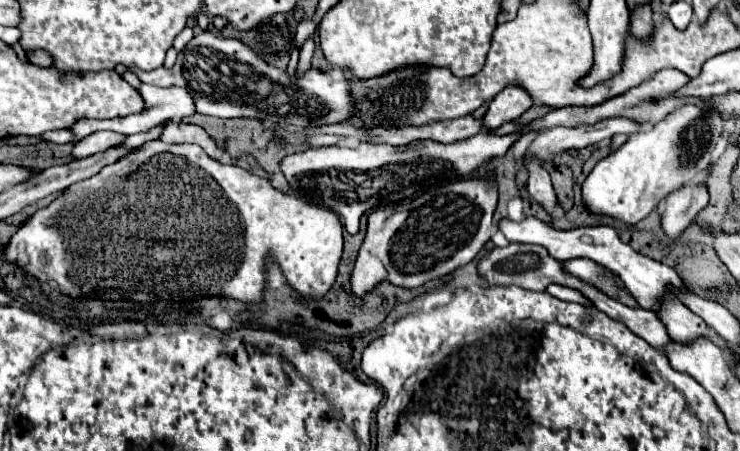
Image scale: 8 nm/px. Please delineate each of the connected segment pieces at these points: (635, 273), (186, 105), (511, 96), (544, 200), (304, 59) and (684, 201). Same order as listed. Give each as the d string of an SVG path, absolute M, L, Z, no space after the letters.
M525 217L523 221L501 219L499 231L503 231L503 235L511 243L535 243L535 245L545 247L549 251L549 255L555 257L557 261L575 259L575 257L593 259L595 263L599 263L599 265L607 267L609 271L613 271L615 275L619 275L619 279L625 283L625 287L631 291L631 295L635 295L637 303L643 309L659 311L659 307L663 305L663 299L667 295L675 295L675 291L681 291L681 293L685 291L685 283L681 281L681 277L677 275L677 271L673 267L667 267L663 263L657 263L649 257L635 253L627 243L623 243L619 239L617 231L609 225L593 225L593 227L579 227L579 229L571 229L571 231L557 231L535 217Z
M141 85L139 89L141 97L145 99L145 111L139 115L127 115L127 117L119 117L119 119L111 119L111 121L95 121L95 119L81 119L77 121L71 131L75 133L75 141L87 137L91 131L99 131L99 129L111 129L123 135L131 135L131 133L143 133L143 131L151 131L155 125L163 123L165 119L183 119L195 113L195 101L191 99L189 91L183 91L183 87L153 87L153 85Z
M515 85L507 87L491 101L483 117L483 133L491 133L503 123L519 119L531 105L533 105L531 97L521 87L515 87Z
M529 161L527 163L529 169L529 181L527 181L527 191L529 195L549 213L553 215L559 209L559 201L557 201L557 193L553 189L553 183L549 179L549 173L541 167L539 161Z
M309 39L309 41L307 41L307 43L301 47L299 65L297 65L297 71L299 71L299 75L303 75L303 71L309 71L309 69L311 69L313 51L315 51L315 43L313 43L313 39Z
M687 185L673 191L667 197L665 209L661 213L661 229L667 237L677 239L697 217L697 213L707 205L709 193L705 185Z

